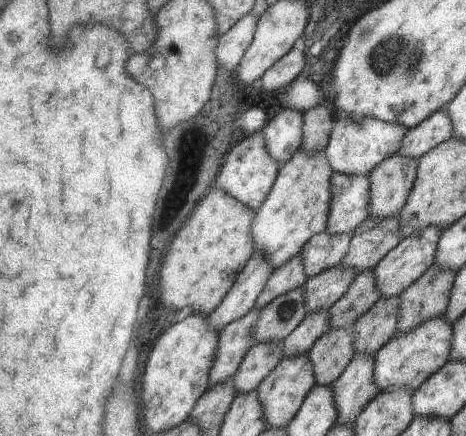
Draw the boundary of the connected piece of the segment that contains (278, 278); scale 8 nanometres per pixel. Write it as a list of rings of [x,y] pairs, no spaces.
[[[297,254],[289,262],[285,262],[281,268],[274,270],[265,291],[259,296],[257,307],[254,310],[261,310],[267,304],[271,304],[275,298],[279,298],[279,296],[287,294],[291,290],[303,287],[307,280],[301,256]]]

